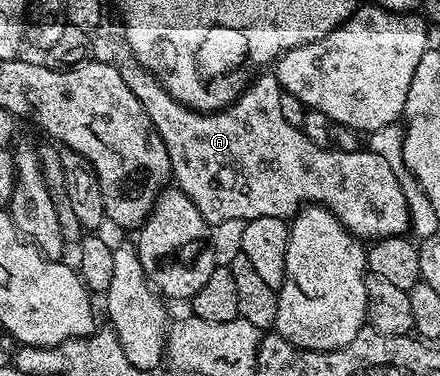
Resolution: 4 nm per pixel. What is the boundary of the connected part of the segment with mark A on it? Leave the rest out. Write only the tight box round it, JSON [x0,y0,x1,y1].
[119,64,409,239]

